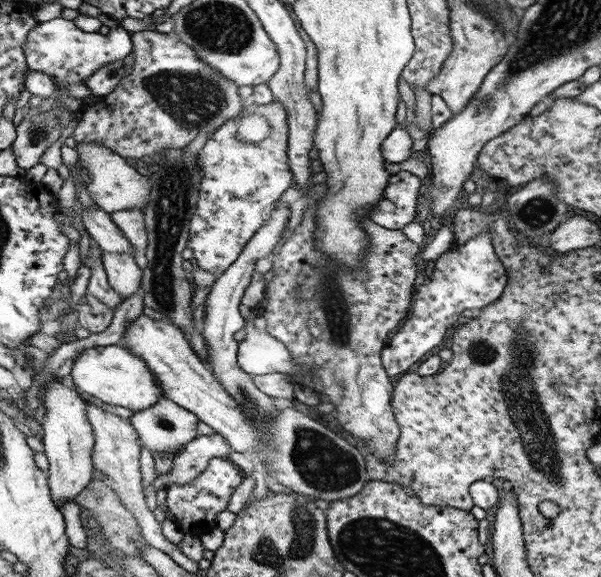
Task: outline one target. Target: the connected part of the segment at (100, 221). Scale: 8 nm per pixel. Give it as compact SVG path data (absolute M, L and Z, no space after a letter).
M92 205L81 212L83 226L87 233L95 240L100 250L132 254L130 241L116 226L108 211L102 210L98 205Z

